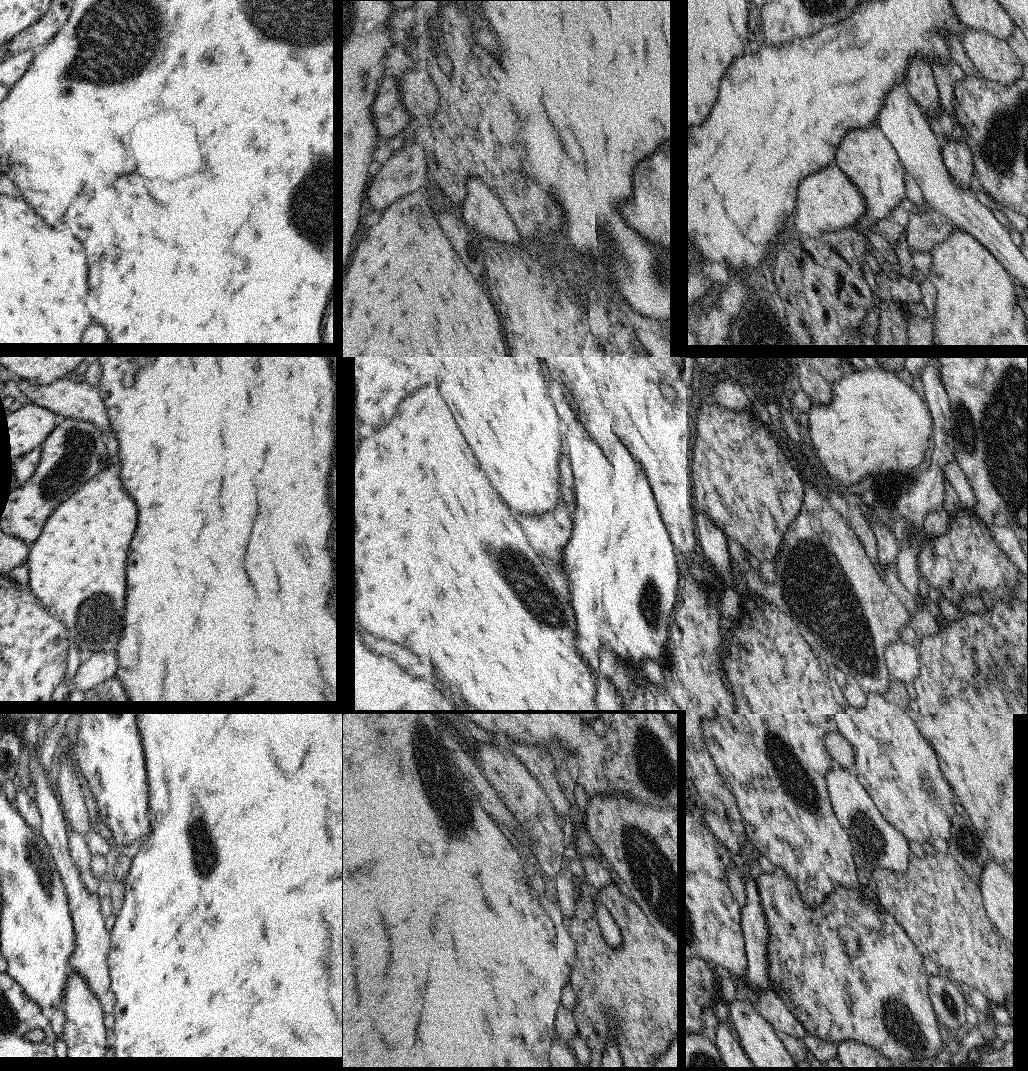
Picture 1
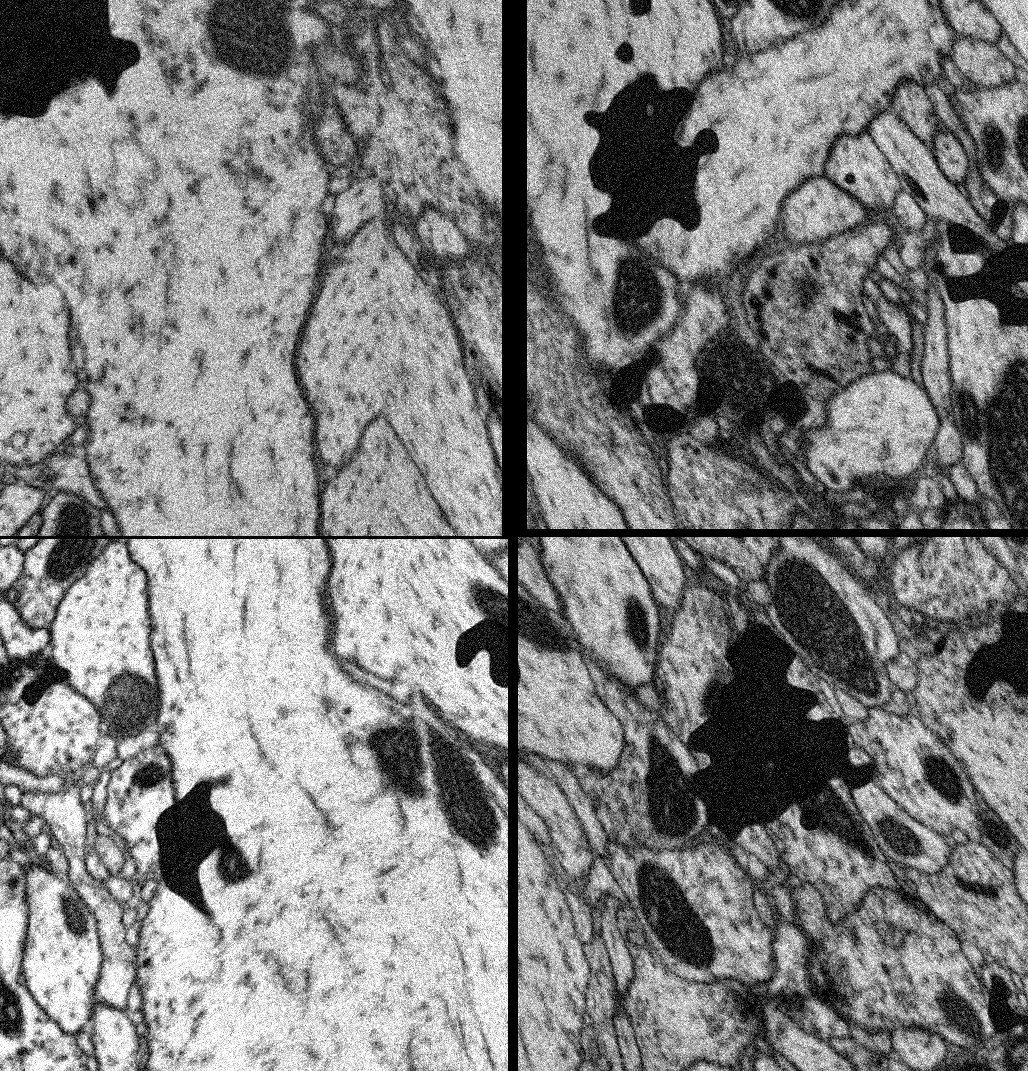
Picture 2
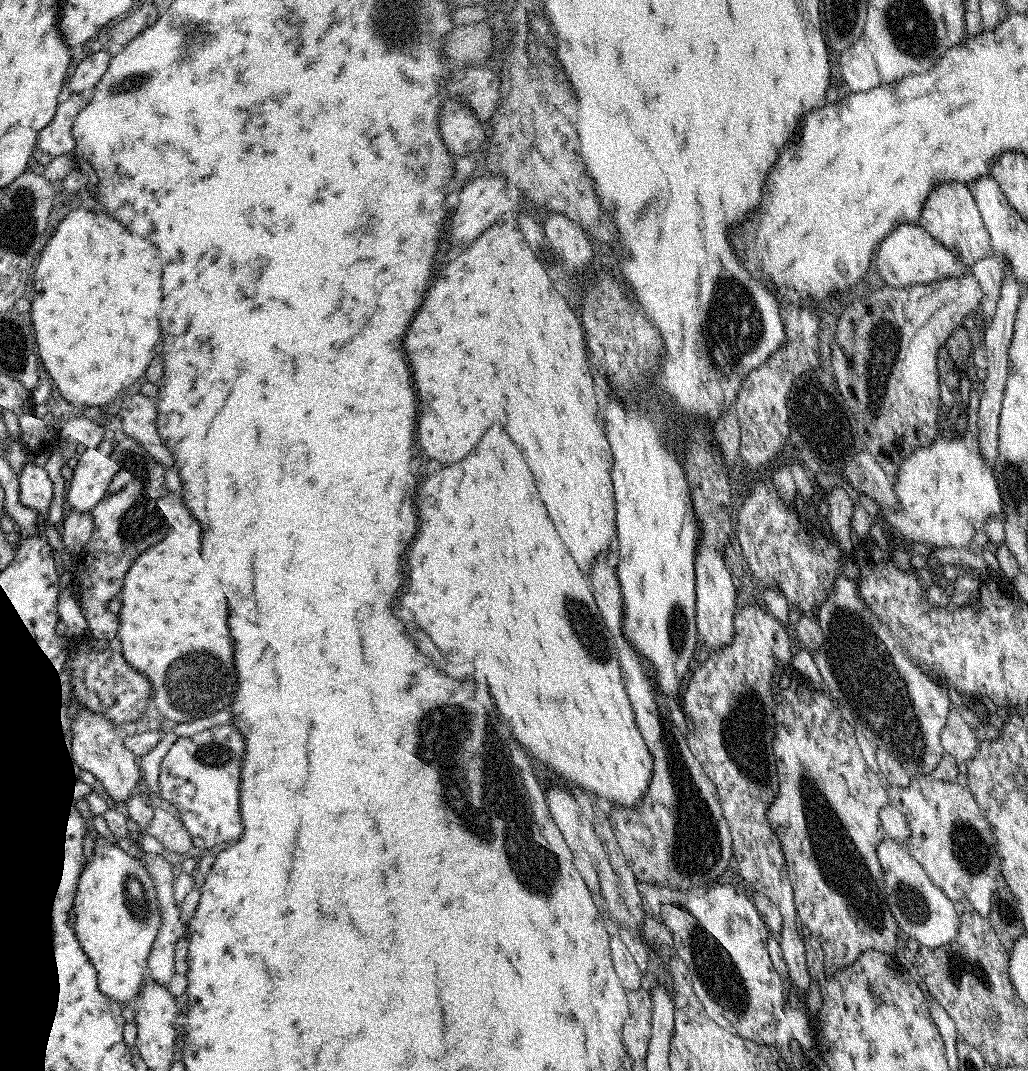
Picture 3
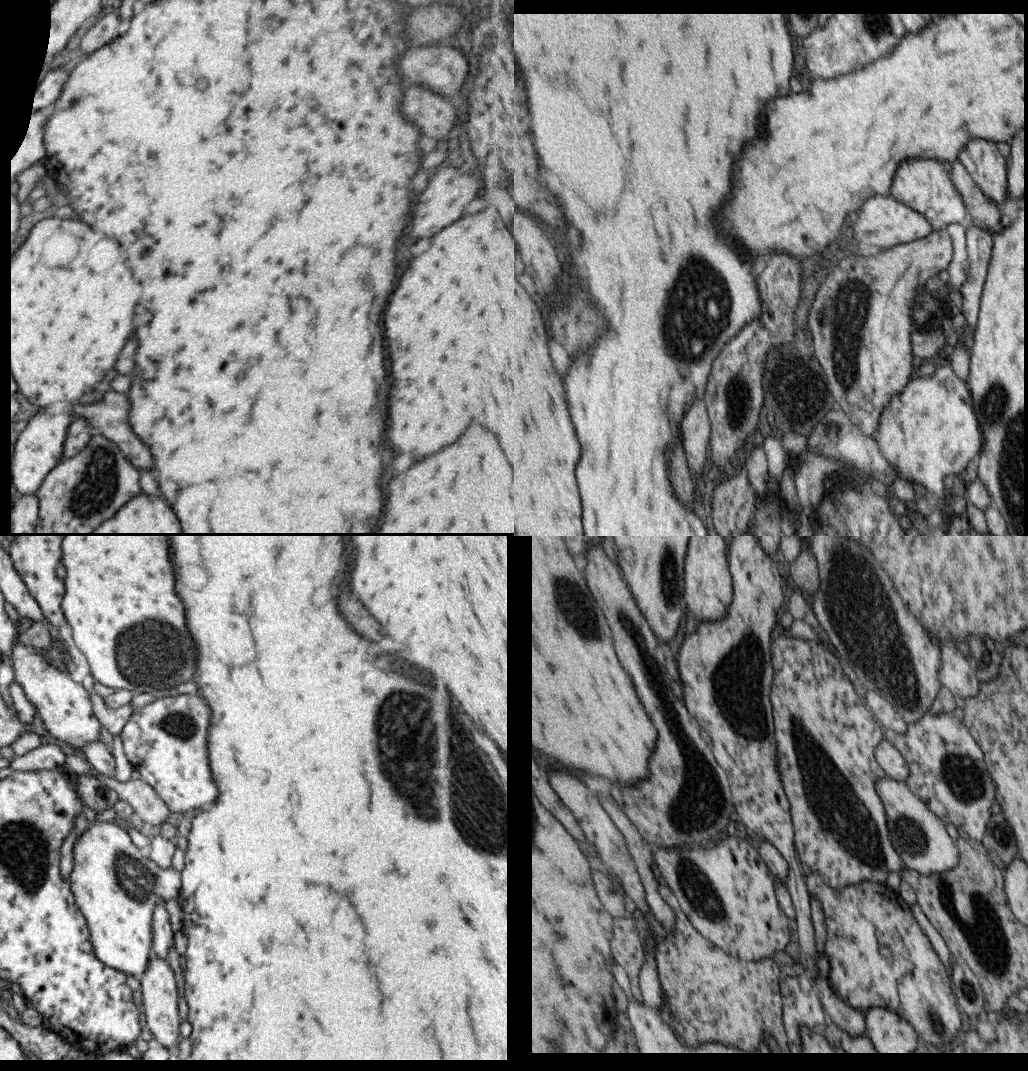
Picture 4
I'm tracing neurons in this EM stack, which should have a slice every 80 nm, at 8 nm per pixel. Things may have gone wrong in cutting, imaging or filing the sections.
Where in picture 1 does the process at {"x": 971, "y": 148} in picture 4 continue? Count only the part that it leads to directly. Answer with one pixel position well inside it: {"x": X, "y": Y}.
{"x": 921, "y": 78}

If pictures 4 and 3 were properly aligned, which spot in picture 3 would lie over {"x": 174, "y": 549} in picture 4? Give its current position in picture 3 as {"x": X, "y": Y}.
{"x": 218, "y": 564}

